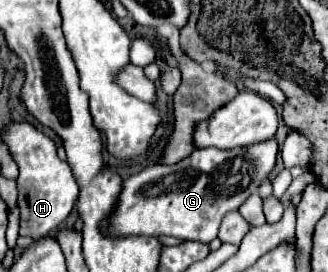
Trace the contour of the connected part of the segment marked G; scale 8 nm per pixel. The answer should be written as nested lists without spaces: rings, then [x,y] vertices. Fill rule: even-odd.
[[[269,140],[265,144],[249,146],[249,148],[237,148],[237,150],[217,150],[217,148],[203,148],[193,150],[191,156],[183,158],[177,164],[171,166],[147,166],[141,172],[133,174],[123,182],[123,192],[119,196],[117,210],[103,222],[105,232],[111,236],[129,236],[129,234],[145,234],[145,236],[175,236],[181,240],[197,240],[203,244],[209,244],[217,238],[221,220],[227,212],[237,210],[245,198],[261,184],[265,176],[275,166],[277,156],[277,142]]]

